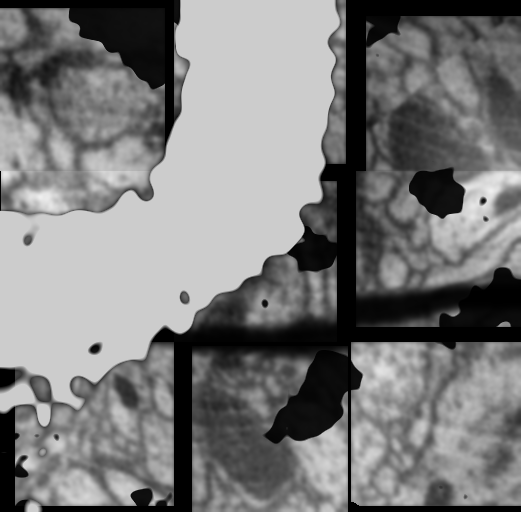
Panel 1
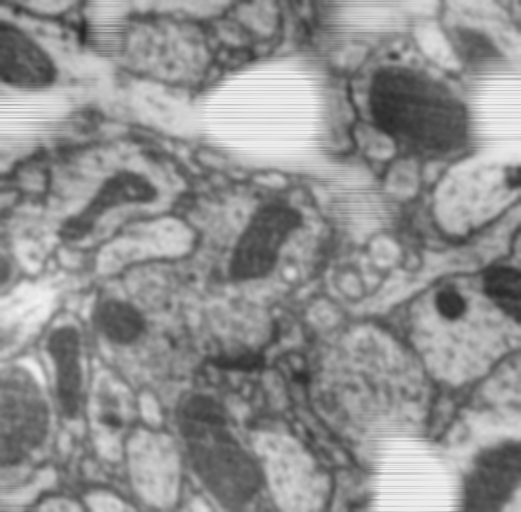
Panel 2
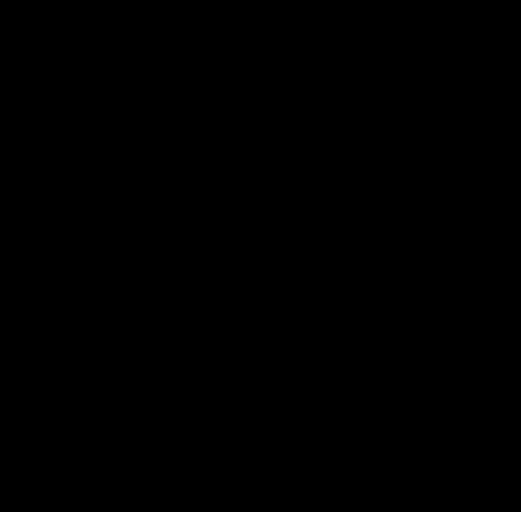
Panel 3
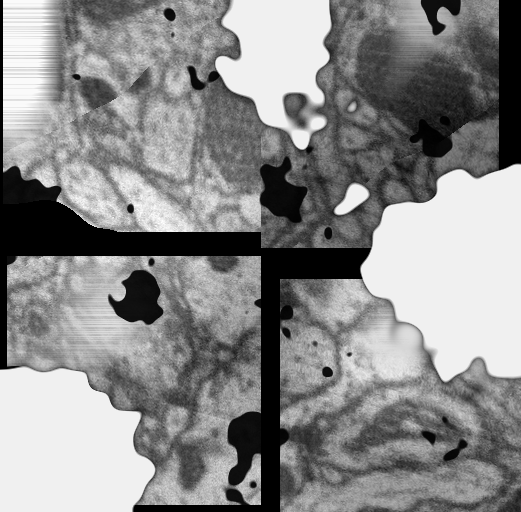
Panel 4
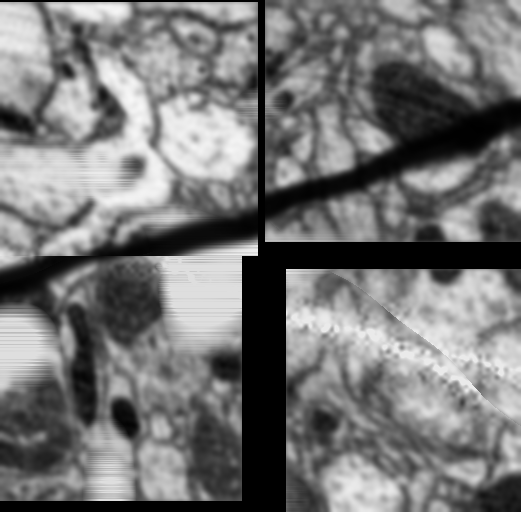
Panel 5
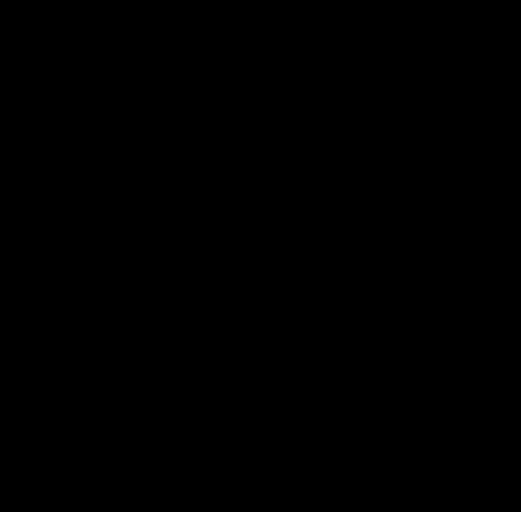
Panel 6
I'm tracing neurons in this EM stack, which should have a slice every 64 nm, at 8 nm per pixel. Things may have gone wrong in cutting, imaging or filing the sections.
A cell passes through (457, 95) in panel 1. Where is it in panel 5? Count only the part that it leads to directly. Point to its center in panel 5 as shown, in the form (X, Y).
(438, 40)

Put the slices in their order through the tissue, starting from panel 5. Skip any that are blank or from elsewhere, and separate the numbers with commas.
5, 4, 1, 2

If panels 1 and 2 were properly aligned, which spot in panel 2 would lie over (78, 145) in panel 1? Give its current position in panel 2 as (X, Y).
(140, 76)

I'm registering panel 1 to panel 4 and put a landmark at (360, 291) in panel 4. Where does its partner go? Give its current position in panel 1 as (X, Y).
(9, 144)

